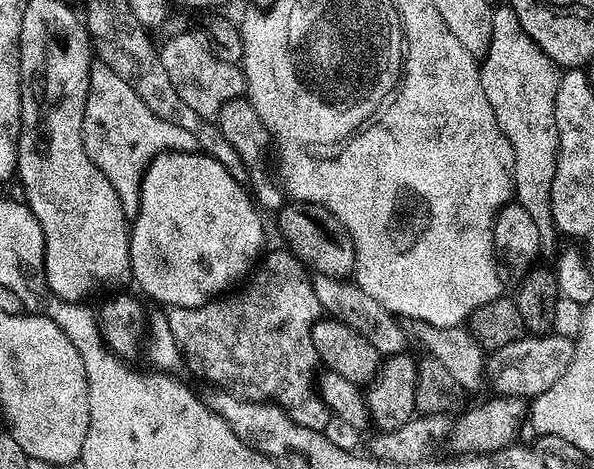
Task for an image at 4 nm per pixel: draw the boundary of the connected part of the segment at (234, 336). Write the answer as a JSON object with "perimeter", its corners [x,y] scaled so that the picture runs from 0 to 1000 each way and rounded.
{"perimeter":[[[470,529],[451,550],[449,546],[443,550],[444,567],[441,557],[436,571],[416,593],[418,610],[404,627],[391,620],[350,642],[345,650],[318,659],[298,650],[288,652],[279,667],[283,695],[303,742],[308,776],[313,787],[316,778],[320,793],[359,812],[364,819],[359,823],[364,825],[412,821],[424,836],[419,840],[470,859],[508,910],[545,919],[551,917],[556,896],[552,866],[547,864],[537,836],[529,834],[527,823],[524,829],[517,808],[510,804],[510,795],[530,797],[535,787],[525,693],[539,682],[542,661],[535,629],[529,625],[520,584],[505,550],[483,529]]]}

